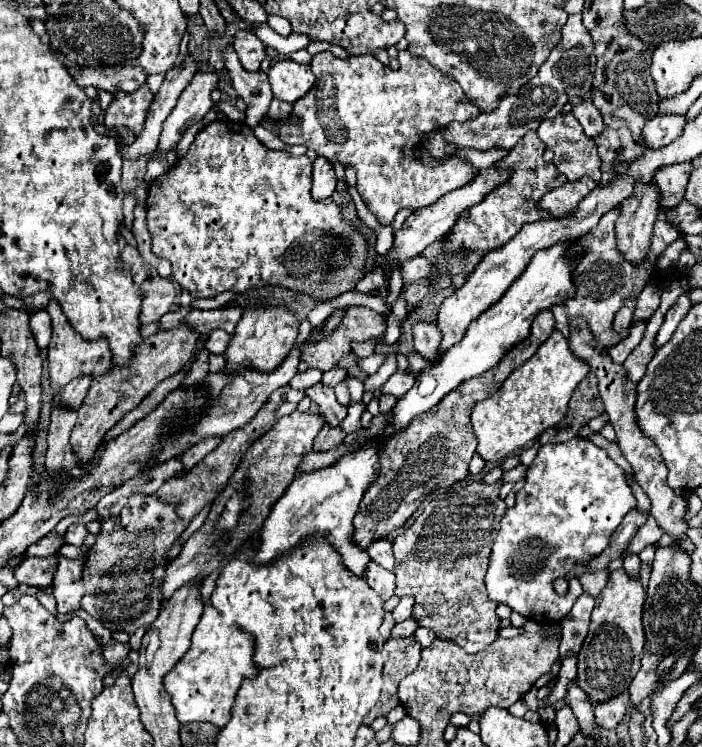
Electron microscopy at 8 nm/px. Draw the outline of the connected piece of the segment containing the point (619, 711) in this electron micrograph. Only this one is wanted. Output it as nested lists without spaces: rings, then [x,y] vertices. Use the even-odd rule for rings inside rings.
[[[620,695],[614,697],[612,701],[608,701],[608,705],[596,705],[596,723],[604,729],[616,729],[616,725],[622,721],[624,713],[632,707],[628,695]]]

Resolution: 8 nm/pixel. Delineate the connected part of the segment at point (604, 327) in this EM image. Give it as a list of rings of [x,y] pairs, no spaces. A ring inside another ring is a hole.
[[[616,207],[612,213],[606,213],[600,223],[596,225],[596,229],[592,229],[592,233],[588,233],[584,239],[578,239],[576,249],[582,251],[584,249],[584,259],[580,259],[576,263],[574,269],[574,285],[576,285],[576,299],[568,299],[560,305],[554,305],[550,311],[554,313],[556,319],[556,329],[560,333],[564,333],[564,337],[568,337],[568,317],[584,317],[594,333],[594,337],[598,339],[600,347],[612,347],[616,345],[616,333],[612,333],[612,319],[616,315],[616,309],[628,299],[628,297],[636,297],[646,283],[650,281],[650,277],[656,275],[656,257],[678,239],[678,229],[672,227],[672,223],[658,219],[654,225],[654,237],[652,237],[652,245],[650,245],[650,255],[648,261],[644,261],[644,265],[630,265],[628,261],[624,261],[624,257],[620,257],[618,249],[616,249],[616,233],[614,233],[614,223],[616,217],[620,215],[620,207]]]

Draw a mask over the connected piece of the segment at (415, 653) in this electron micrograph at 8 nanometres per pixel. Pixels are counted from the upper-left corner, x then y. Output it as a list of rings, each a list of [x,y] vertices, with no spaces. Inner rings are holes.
[[[414,635],[388,639],[382,649],[384,655],[384,685],[378,705],[366,715],[364,725],[370,725],[376,717],[386,717],[398,705],[398,683],[416,669],[420,663],[420,643]]]

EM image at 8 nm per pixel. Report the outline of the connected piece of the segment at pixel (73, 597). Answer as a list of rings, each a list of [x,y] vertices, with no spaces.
[[[58,557],[58,567],[54,573],[54,589],[58,615],[70,615],[82,609],[80,599],[84,597],[82,585],[82,563]]]

